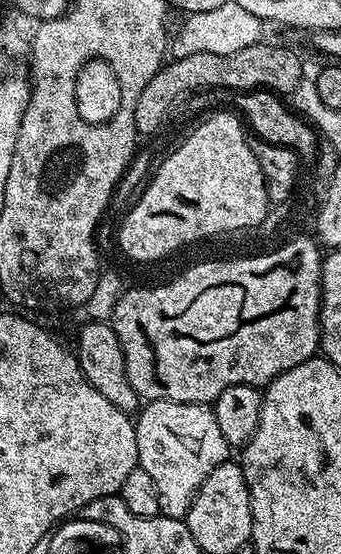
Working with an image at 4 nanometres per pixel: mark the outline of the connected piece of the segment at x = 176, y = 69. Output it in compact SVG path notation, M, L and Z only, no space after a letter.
M260 42L233 54L189 54L164 63L141 90L135 107L135 131L140 137L159 128L167 111L182 96L199 92L202 88L235 88L234 90L266 90L276 94L291 94L301 82L303 60L291 48L278 48L275 44Z

